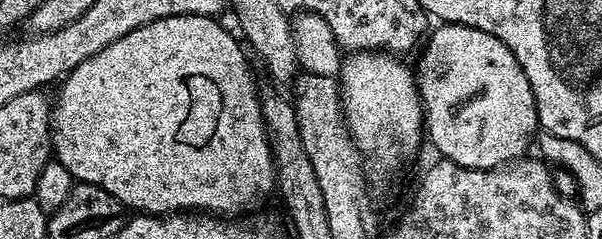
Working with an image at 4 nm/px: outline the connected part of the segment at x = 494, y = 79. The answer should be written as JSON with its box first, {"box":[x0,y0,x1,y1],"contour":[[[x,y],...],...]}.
{"box":[416,22,540,170],"contour":[[[451,22],[439,25],[437,28],[439,30],[434,35],[431,33],[425,39],[424,45],[421,47],[421,50],[423,49],[422,59],[419,60],[418,66],[416,65],[418,94],[422,97],[424,130],[428,135],[428,142],[431,142],[442,153],[439,155],[445,161],[455,162],[469,170],[495,170],[497,166],[505,166],[509,163],[517,162],[519,158],[529,151],[526,150],[529,146],[531,149],[532,143],[540,130],[538,113],[536,112],[536,100],[532,96],[532,84],[528,84],[528,76],[524,76],[524,68],[520,68],[516,56],[512,56],[512,52],[508,52],[508,48],[504,44],[500,44],[500,40],[496,40],[496,36],[488,36],[488,32],[480,32],[480,28],[468,28]]]}

